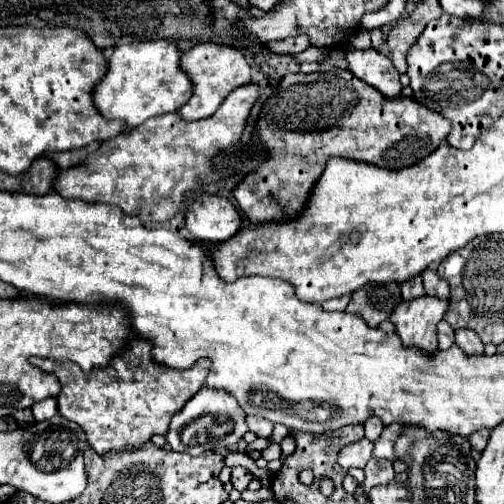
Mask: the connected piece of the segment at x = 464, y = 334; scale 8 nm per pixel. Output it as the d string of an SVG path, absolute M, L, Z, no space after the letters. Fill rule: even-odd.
M469 328L455 330L455 342L457 342L457 346L461 346L467 354L481 354L481 352L483 352L483 342L481 342L479 334L473 332L473 330L469 330Z

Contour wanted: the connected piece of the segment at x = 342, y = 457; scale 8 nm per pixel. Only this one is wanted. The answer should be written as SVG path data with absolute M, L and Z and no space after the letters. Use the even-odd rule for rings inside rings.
M361 438L353 444L347 444L339 450L339 464L343 468L365 468L367 460L373 456L373 442Z

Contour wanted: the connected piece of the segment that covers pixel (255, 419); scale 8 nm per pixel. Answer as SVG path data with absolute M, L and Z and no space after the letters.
M247 416L247 424L249 424L249 430L255 432L257 436L269 438L273 434L273 422L269 422L261 416Z

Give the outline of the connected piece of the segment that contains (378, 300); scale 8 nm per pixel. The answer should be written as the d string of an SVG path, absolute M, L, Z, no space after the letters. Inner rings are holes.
M369 284L357 290L351 296L349 306L345 308L349 314L361 316L369 326L377 328L383 320L391 316L391 312L399 306L401 292L399 284Z

